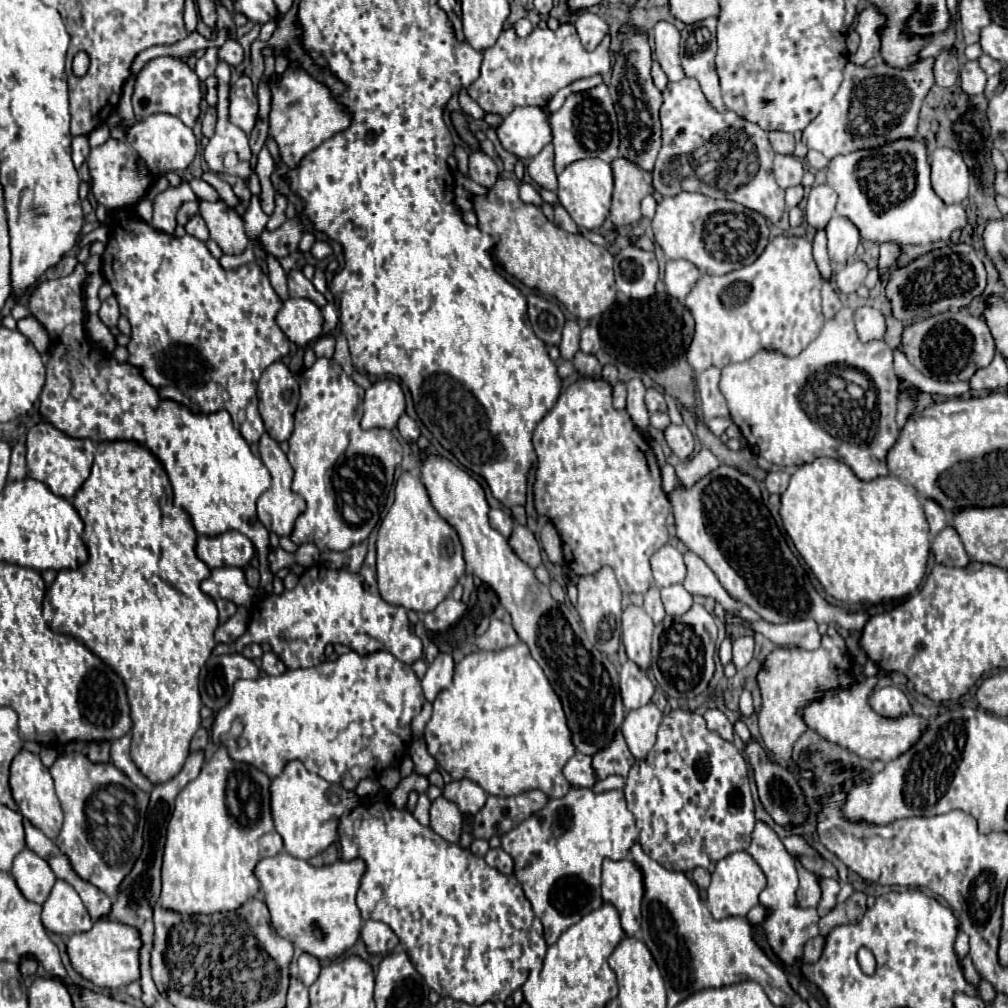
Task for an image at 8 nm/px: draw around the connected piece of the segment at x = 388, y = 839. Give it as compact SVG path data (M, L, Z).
M360 799L358 807L354 807L348 815L340 817L338 823L338 839L340 839L340 847L342 847L342 859L364 859L366 863L366 873L362 875L360 887L358 887L358 895L356 895L356 905L362 913L362 919L376 919L382 921L386 925L392 927L392 931L398 935L402 949L408 953L410 961L414 961L414 967L418 969L418 973L424 977L424 981L430 985L430 989L434 989L438 995L442 997L452 997L456 1001L466 1001L470 1005L482 1005L486 1001L496 1003L502 995L502 1001L506 1001L506 997L510 997L518 987L524 985L528 973L532 969L540 969L544 955L546 955L546 941L542 935L542 923L538 921L538 917L534 915L530 901L526 901L524 891L518 883L518 879L514 875L504 875L498 873L498 869L488 867L486 861L482 857L472 855L468 849L462 849L456 843L448 843L446 839L442 839L440 835L436 835L430 827L420 825L410 811L406 809L396 809L392 803L384 803L384 801L368 801L368 799Z

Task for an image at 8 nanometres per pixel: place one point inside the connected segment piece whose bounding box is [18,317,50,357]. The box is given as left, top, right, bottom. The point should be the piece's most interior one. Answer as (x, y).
(30, 327)

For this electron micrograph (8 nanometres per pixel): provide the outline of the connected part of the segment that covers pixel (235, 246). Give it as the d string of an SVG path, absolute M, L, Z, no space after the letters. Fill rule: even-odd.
M202 201L200 215L210 229L210 239L214 239L220 245L222 253L240 255L246 249L248 237L244 231L244 221L224 201Z

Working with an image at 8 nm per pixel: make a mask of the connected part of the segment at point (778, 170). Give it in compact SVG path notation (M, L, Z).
M776 155L774 175L776 175L776 181L782 189L792 187L792 185L800 185L802 175L804 175L804 165L794 155Z

